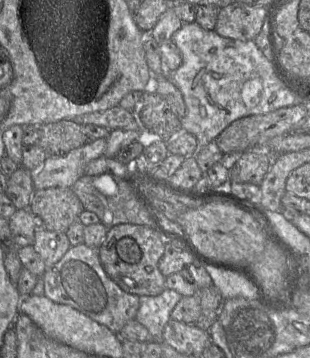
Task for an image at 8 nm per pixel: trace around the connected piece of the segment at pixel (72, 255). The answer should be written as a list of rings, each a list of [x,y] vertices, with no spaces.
[[[84,243],[70,246],[57,263],[46,268],[42,280],[44,296],[78,310],[117,335],[128,321],[135,318],[139,308],[139,296],[124,292],[104,271],[98,249]]]

